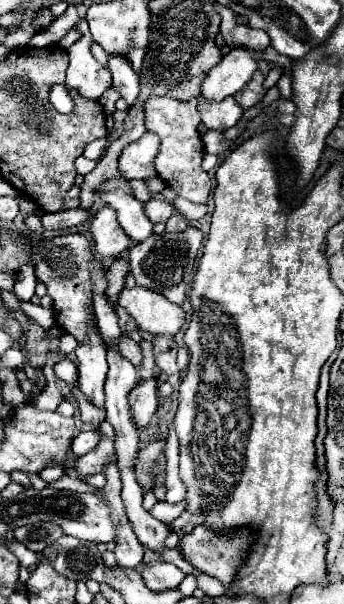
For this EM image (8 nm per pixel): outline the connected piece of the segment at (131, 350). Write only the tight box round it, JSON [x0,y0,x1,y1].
[119,337,143,367]

